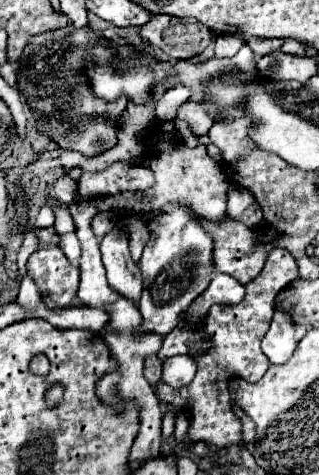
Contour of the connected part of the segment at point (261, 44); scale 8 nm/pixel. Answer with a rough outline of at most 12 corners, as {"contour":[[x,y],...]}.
{"contour":[[248,40],[256,56],[266,56],[282,46],[282,40]]}

